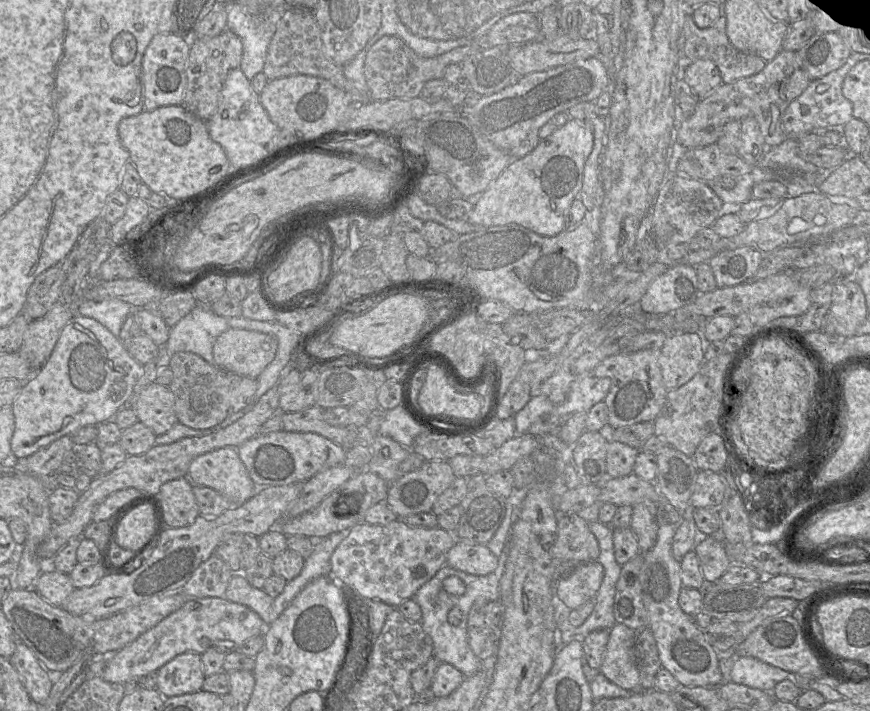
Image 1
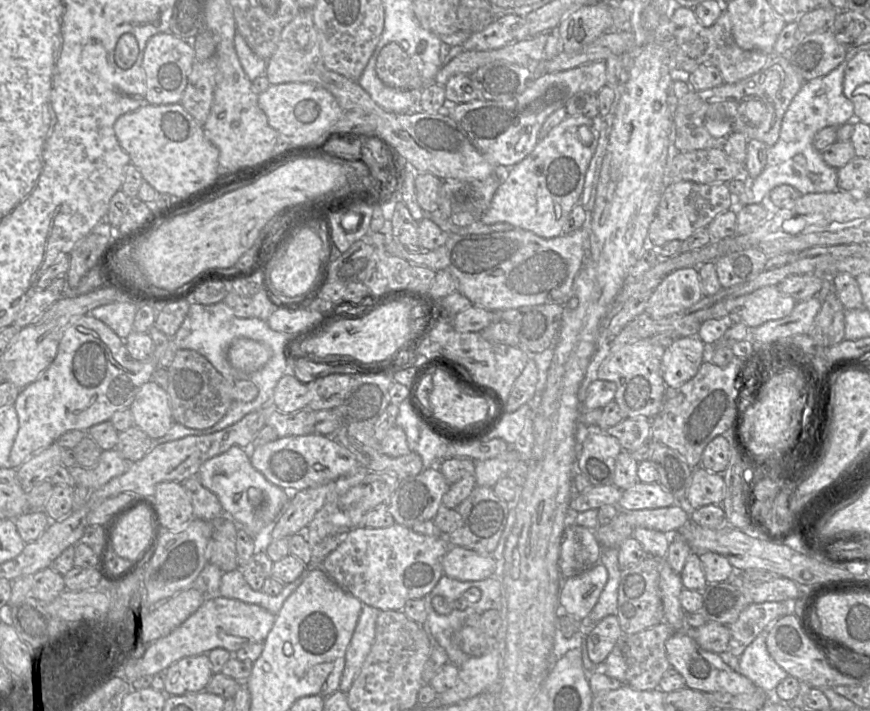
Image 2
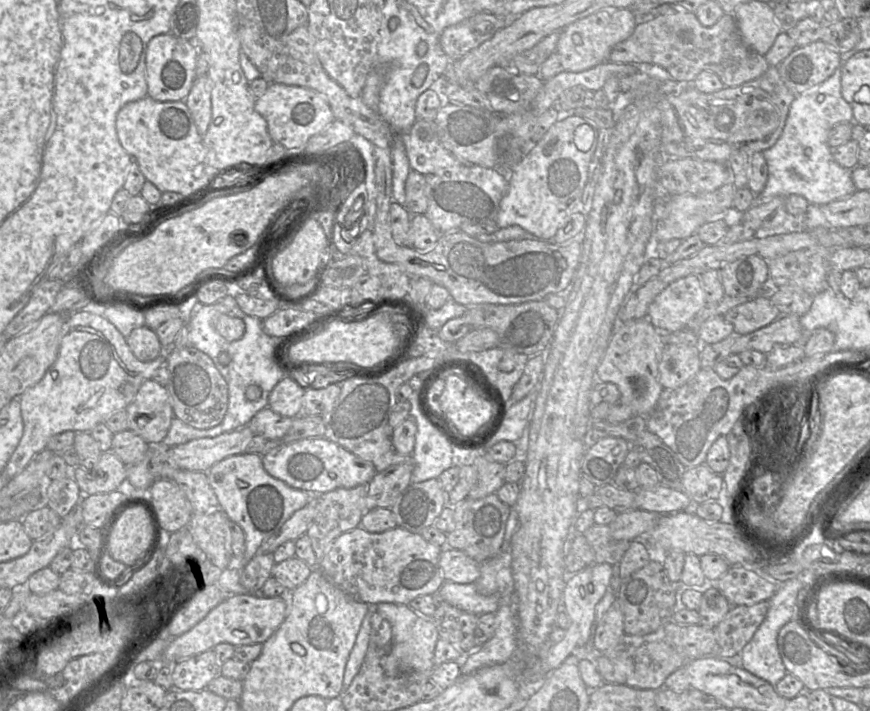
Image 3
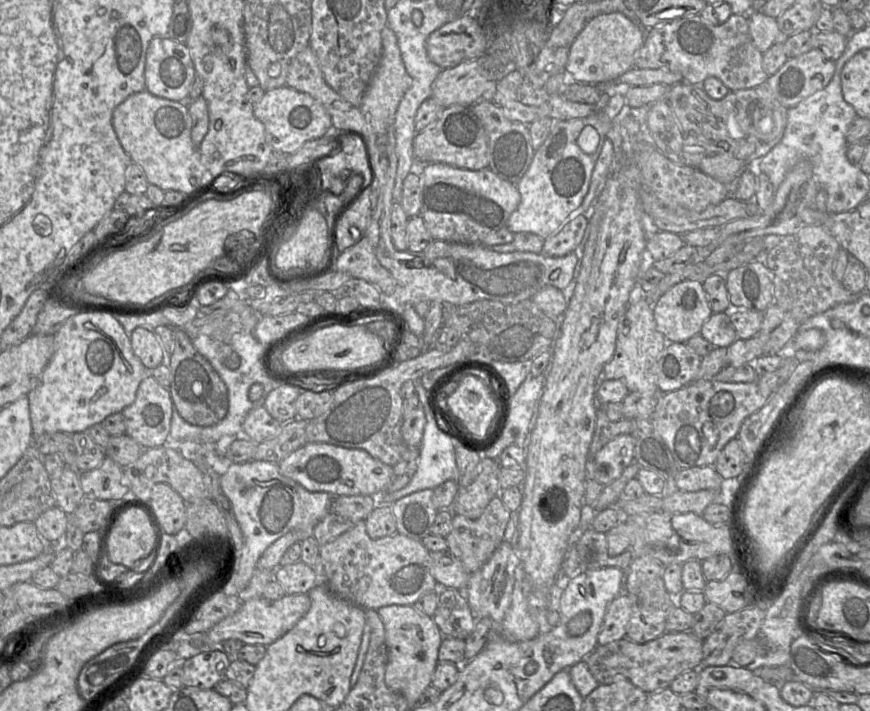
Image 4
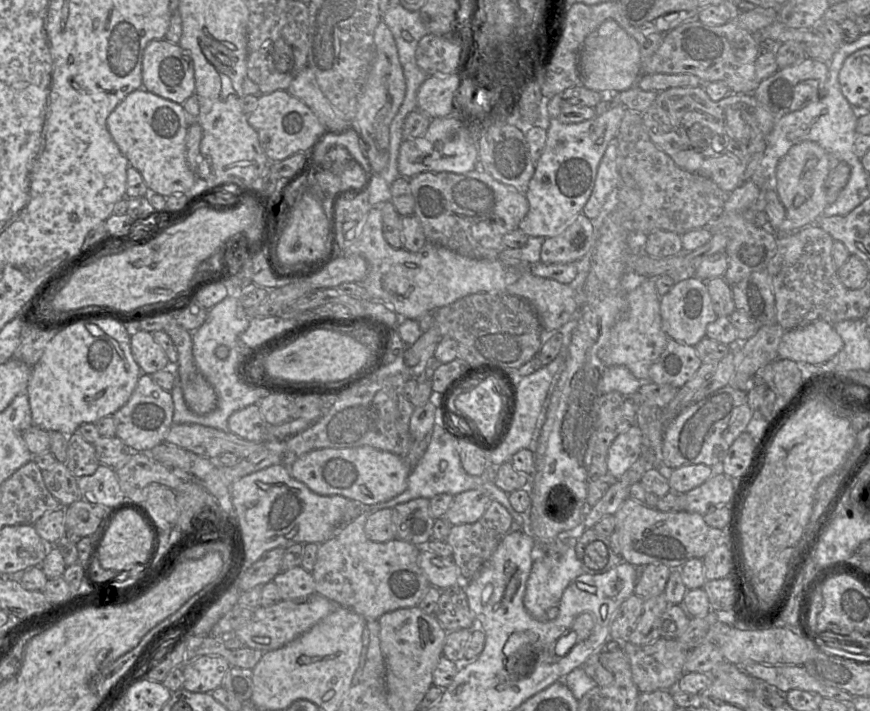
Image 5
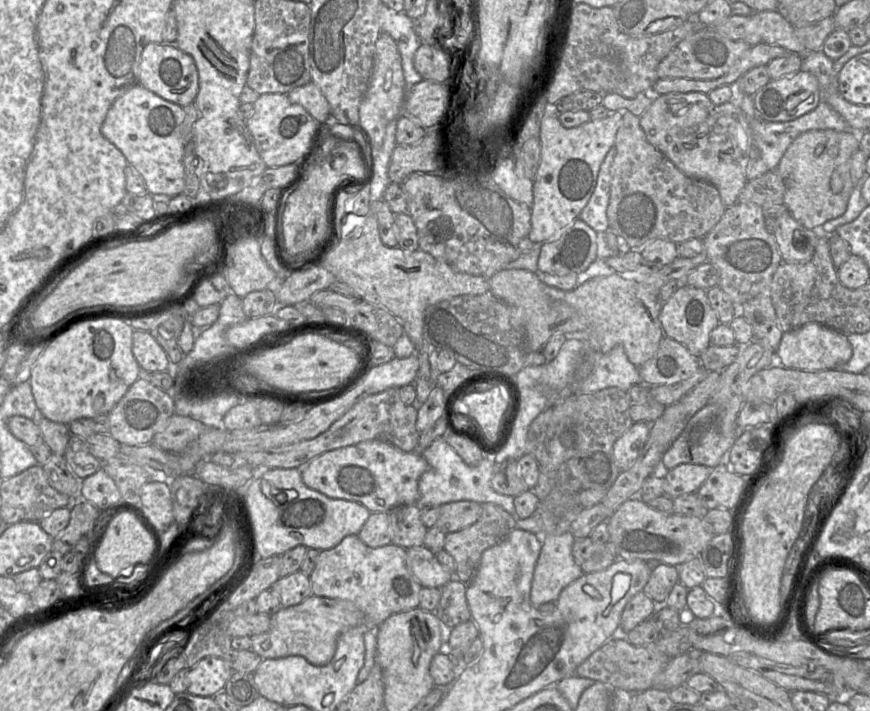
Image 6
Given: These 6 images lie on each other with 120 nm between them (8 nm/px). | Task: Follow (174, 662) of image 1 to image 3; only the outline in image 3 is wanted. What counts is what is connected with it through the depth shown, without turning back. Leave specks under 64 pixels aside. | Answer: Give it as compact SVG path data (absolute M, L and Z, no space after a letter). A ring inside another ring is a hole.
M214 650L175 663L172 667L173 689L203 690L221 675L222 662Z

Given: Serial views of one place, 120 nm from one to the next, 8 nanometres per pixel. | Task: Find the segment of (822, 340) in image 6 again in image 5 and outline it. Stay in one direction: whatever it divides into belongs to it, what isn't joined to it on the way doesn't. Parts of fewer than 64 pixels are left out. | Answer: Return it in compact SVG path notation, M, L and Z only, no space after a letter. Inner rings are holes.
M817 320L784 332L777 358L795 363L818 365L832 359L843 348L843 341L829 323Z

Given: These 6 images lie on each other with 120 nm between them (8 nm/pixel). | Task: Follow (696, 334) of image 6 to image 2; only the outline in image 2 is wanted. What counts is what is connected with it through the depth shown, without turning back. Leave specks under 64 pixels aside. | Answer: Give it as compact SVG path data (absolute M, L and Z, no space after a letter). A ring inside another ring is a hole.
M682 268L664 277L647 301L645 313L653 319L660 319L696 304L702 298L697 269Z

